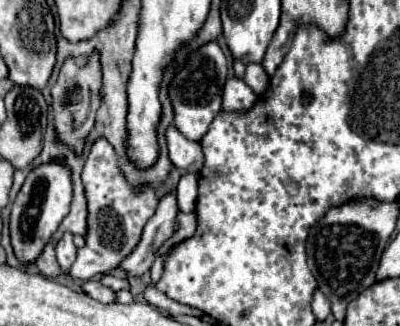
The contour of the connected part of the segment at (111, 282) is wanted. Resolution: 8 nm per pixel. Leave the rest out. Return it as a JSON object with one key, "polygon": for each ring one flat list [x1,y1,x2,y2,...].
{"polygon":[[106,275,106,277,102,279,102,283,104,283,104,285,108,285,108,287,112,287,114,291,120,291,120,289,130,289,130,283,128,283,128,279,126,279,126,277]]}

